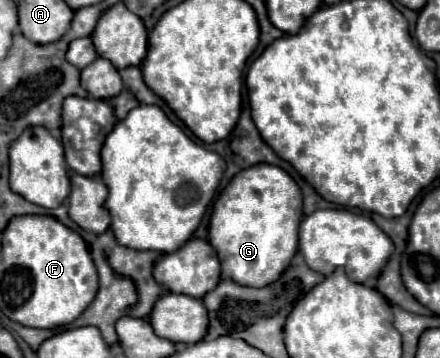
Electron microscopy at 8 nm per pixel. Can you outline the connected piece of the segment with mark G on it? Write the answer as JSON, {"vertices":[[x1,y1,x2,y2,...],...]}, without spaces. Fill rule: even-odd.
{"vertices":[[255,164,241,170,217,198,209,220,209,242,217,250,223,278,253,288,263,288,279,280,297,252,301,218,301,190,283,168]]}

